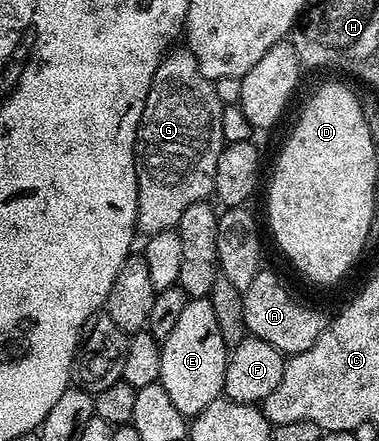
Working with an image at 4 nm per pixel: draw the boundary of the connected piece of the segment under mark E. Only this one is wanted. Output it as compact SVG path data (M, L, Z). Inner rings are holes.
M195 297L186 300L183 312L179 314L179 319L167 335L167 339L161 342L161 379L159 384L163 391L167 391L167 396L171 398L171 403L179 407L179 411L184 413L186 418L192 419L198 413L203 412L212 401L218 400L222 396L225 387L225 368L229 358L229 349L225 347L222 332L219 331L218 320L215 319L214 308L208 297Z

